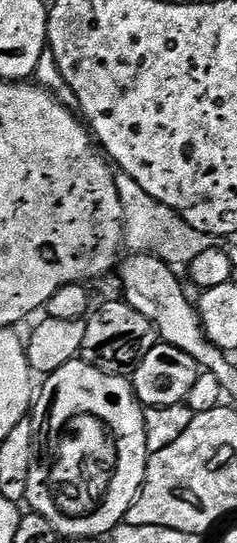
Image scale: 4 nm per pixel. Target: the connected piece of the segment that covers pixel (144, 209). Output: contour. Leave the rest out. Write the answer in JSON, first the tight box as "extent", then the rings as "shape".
{"extent":[115,172,217,267],"shape":[[[116,172],[115,182],[123,208],[125,241],[134,252],[149,253],[172,267],[180,267],[179,265],[191,267],[194,266],[194,260],[201,251],[207,251],[217,245],[216,238],[197,231],[175,210],[165,207],[159,201],[154,201],[128,173]]]}

